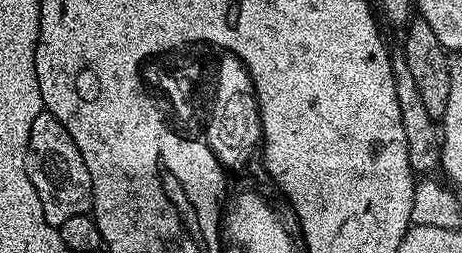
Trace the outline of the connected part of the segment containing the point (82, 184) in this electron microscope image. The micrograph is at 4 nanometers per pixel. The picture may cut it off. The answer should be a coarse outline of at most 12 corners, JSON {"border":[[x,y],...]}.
{"border":[[46,109],[33,121],[27,172],[45,221],[93,207],[89,169]]}

